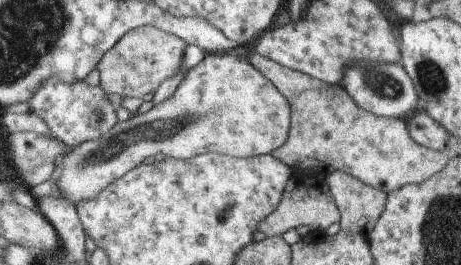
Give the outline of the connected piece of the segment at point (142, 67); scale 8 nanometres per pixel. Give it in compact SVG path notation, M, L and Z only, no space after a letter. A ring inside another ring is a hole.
M140 26L128 32L118 44L107 51L97 69L100 85L106 93L146 97L154 93L166 79L179 72L186 43L181 37L168 33L156 26Z

